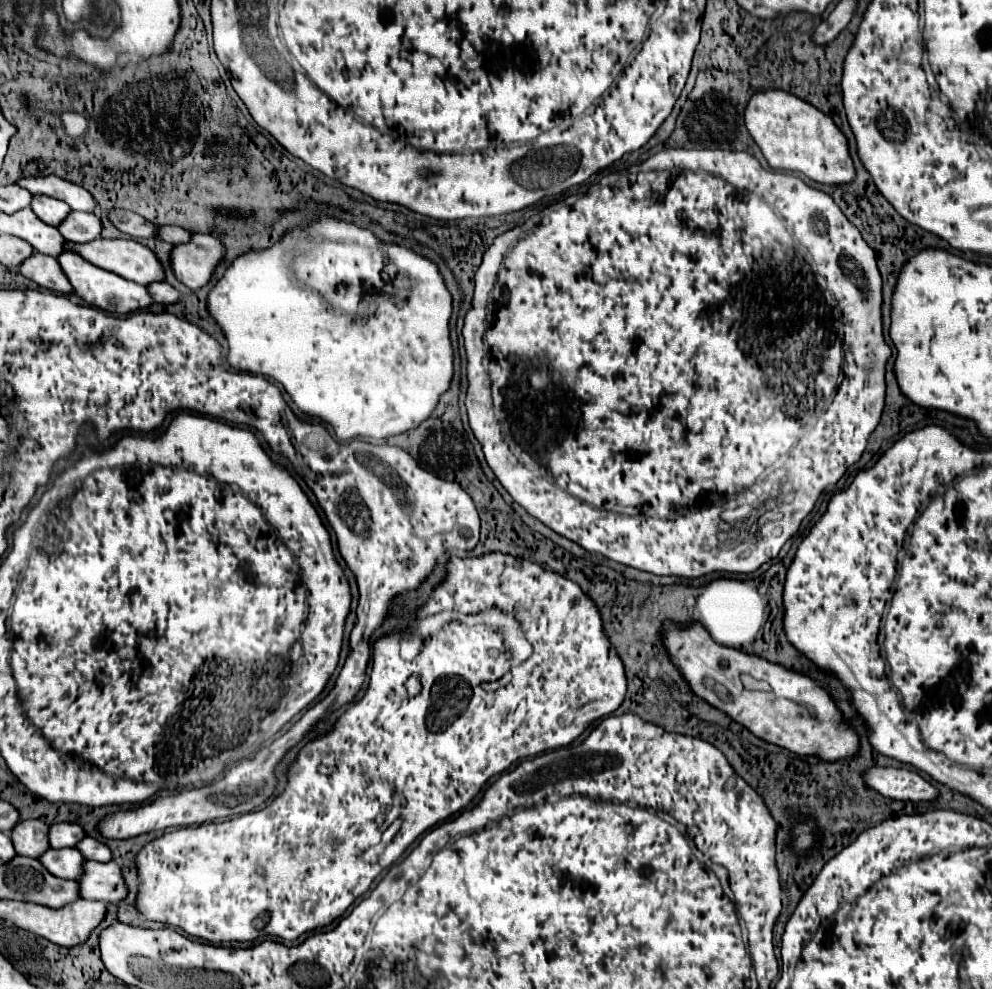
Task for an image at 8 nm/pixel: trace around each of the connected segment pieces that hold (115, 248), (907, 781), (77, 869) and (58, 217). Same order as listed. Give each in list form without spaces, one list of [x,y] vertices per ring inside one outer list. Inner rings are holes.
[[[93,239],[91,243],[83,243],[83,245],[75,245],[75,243],[65,243],[65,251],[73,249],[77,251],[81,257],[89,259],[89,263],[97,263],[97,267],[101,269],[109,269],[129,281],[135,281],[139,285],[151,285],[157,281],[165,281],[165,269],[163,263],[159,261],[159,257],[155,255],[153,249],[149,249],[147,245],[137,243],[135,239]]]
[[[869,769],[865,773],[865,781],[869,787],[879,791],[885,797],[899,801],[935,801],[939,791],[919,777],[915,771],[907,769]]]
[[[49,849],[41,857],[41,863],[61,879],[81,879],[83,863],[87,863],[87,859],[77,849]]]
[[[33,195],[31,209],[37,213],[37,217],[53,227],[59,227],[67,215],[71,213],[71,207],[63,201],[57,201],[53,197],[43,197],[43,195]]]

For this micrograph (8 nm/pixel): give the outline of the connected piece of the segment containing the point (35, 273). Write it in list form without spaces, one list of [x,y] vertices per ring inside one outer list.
[[[33,253],[23,265],[21,265],[21,273],[35,281],[39,287],[63,293],[63,295],[71,295],[75,293],[73,285],[69,283],[67,275],[63,273],[61,265],[57,259],[49,257],[49,255],[41,255],[41,253]]]

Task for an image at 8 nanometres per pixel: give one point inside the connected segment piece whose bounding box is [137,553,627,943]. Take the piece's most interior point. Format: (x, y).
(295, 866)

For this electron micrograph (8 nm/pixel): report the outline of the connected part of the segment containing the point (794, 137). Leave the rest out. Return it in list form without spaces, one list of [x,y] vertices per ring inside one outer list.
[[[773,89],[761,91],[761,93],[753,95],[753,101],[749,101],[749,105],[745,109],[745,125],[773,169],[799,171],[799,173],[807,175],[811,181],[817,181],[821,185],[835,185],[837,187],[837,185],[845,185],[845,183],[855,181],[857,171],[855,171],[853,159],[849,155],[847,137],[833,123],[831,117],[827,117],[825,113],[821,113],[819,109],[809,105],[807,101],[801,101],[799,97],[785,93],[785,91],[773,91]]]

